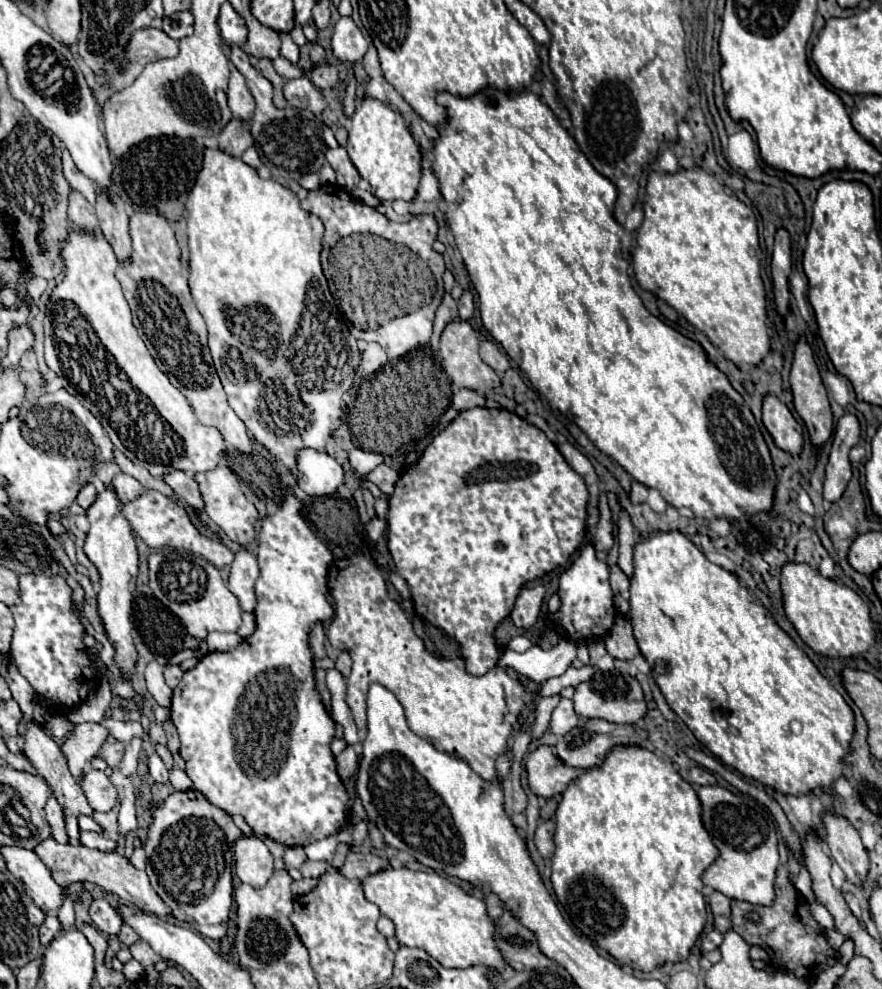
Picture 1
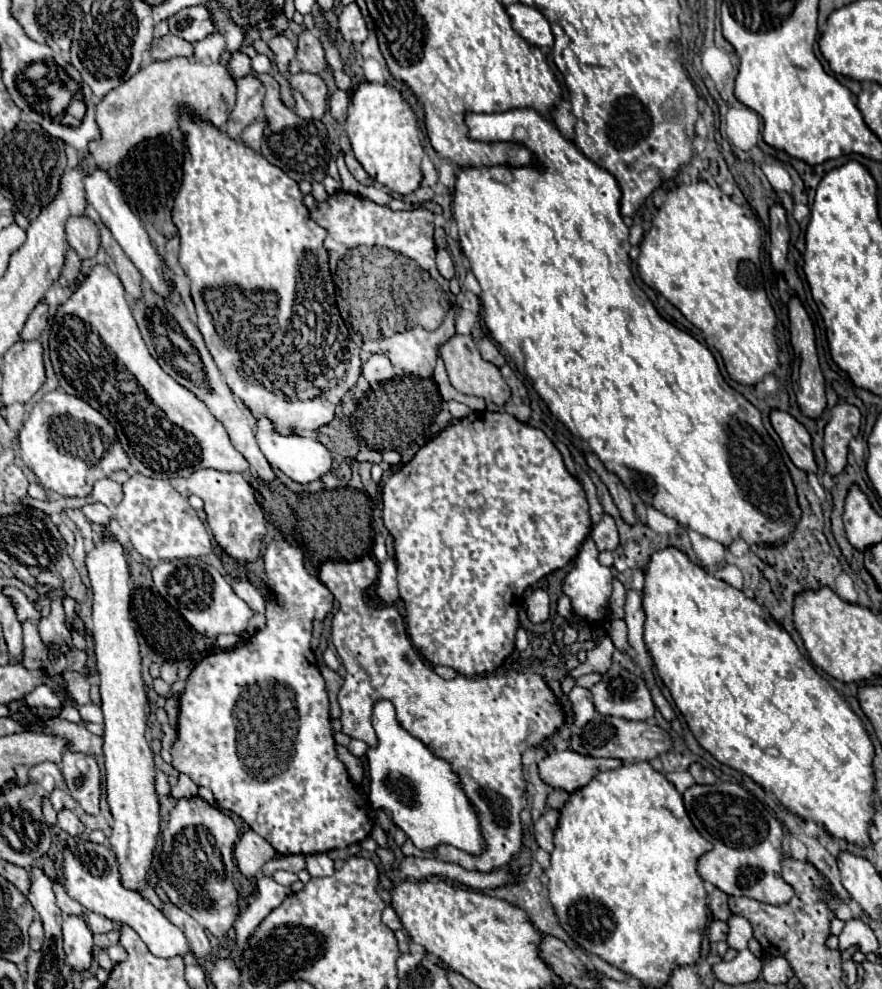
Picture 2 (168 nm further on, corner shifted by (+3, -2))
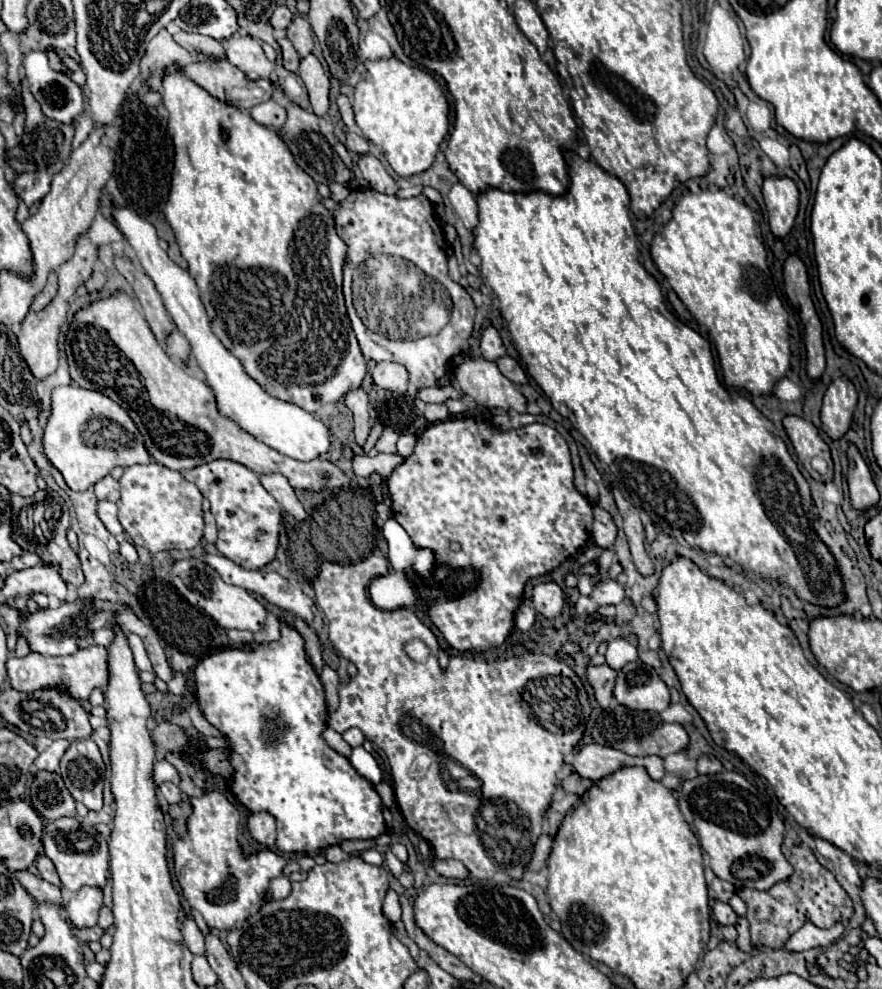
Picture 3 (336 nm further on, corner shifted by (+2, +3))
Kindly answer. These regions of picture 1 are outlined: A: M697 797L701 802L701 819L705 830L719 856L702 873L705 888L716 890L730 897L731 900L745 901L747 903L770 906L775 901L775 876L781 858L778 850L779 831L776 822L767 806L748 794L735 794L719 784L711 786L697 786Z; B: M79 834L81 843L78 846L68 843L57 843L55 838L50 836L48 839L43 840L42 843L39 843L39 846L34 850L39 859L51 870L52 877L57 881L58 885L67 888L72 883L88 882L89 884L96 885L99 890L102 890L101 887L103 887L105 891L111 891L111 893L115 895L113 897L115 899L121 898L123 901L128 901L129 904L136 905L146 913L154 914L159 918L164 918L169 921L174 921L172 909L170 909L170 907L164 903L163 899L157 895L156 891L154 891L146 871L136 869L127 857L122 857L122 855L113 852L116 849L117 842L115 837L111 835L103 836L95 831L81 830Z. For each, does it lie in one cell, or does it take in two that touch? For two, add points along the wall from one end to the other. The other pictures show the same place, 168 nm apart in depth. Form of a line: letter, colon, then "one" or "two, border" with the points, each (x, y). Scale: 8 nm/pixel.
A: one
B: two, border (79, 844), (96, 850), (112, 852)

